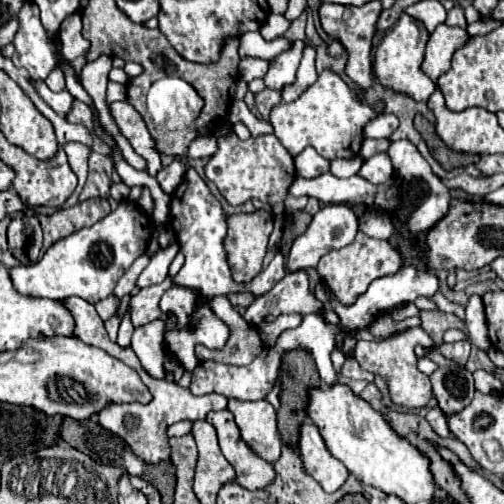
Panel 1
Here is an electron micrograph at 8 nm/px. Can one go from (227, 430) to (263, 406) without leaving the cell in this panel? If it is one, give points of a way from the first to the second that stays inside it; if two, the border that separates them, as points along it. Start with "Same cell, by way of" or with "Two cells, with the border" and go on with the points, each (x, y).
Two cells, with the border (227, 408), (234, 414), (242, 439), (249, 443), (252, 451), (262, 457), (262, 459), (274, 464)

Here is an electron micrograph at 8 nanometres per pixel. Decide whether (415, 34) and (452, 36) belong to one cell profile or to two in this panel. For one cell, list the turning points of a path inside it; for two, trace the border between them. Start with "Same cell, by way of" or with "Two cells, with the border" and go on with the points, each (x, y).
Two cells, with the border (431, 34), (425, 50), (425, 57), (422, 69), (426, 72), (426, 75), (430, 76), (430, 79), (433, 79), (435, 82), (437, 82)

